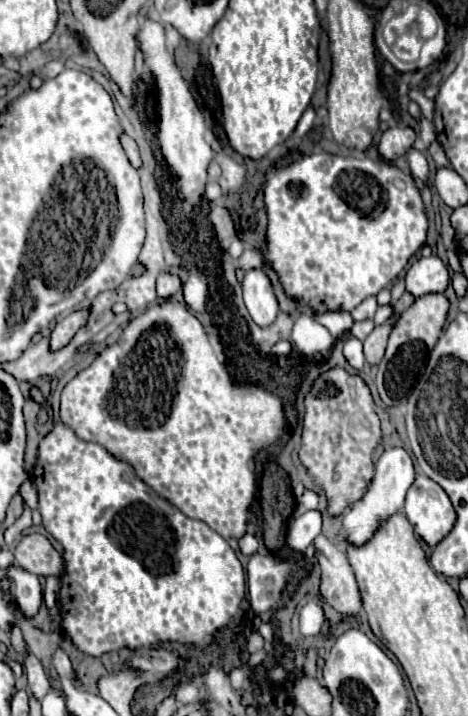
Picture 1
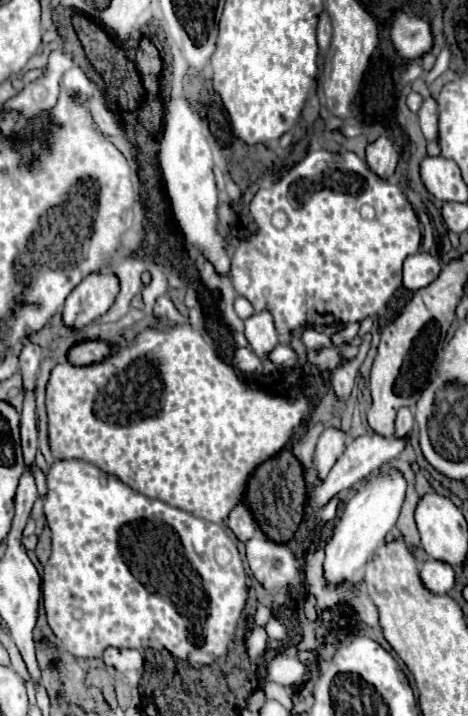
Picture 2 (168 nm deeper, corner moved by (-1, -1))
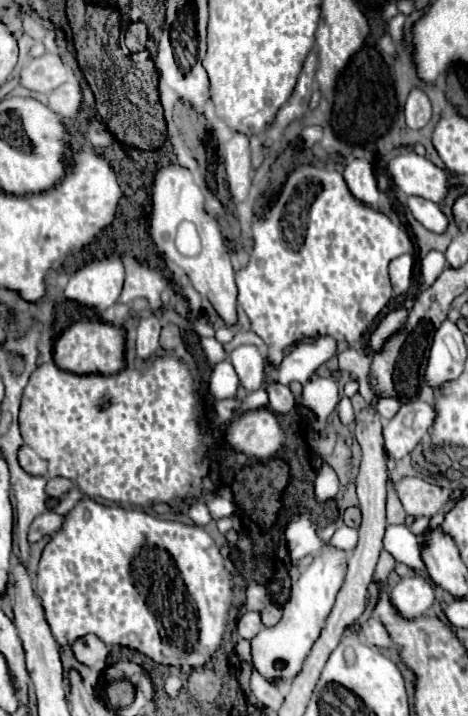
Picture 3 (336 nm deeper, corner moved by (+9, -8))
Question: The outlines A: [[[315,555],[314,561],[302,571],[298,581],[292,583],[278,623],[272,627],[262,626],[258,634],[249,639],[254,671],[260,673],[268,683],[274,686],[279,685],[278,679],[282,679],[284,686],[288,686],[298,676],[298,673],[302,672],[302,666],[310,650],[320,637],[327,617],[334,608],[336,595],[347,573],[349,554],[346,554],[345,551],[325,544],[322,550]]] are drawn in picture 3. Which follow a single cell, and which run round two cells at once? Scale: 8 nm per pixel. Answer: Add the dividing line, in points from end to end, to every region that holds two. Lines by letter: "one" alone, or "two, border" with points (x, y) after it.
A: one

